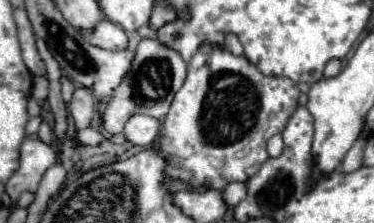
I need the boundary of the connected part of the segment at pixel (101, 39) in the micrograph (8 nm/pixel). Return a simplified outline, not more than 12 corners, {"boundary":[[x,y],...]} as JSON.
{"boundary":[[111,21],[93,31],[81,31],[91,45],[119,51],[127,49],[125,31]]}

